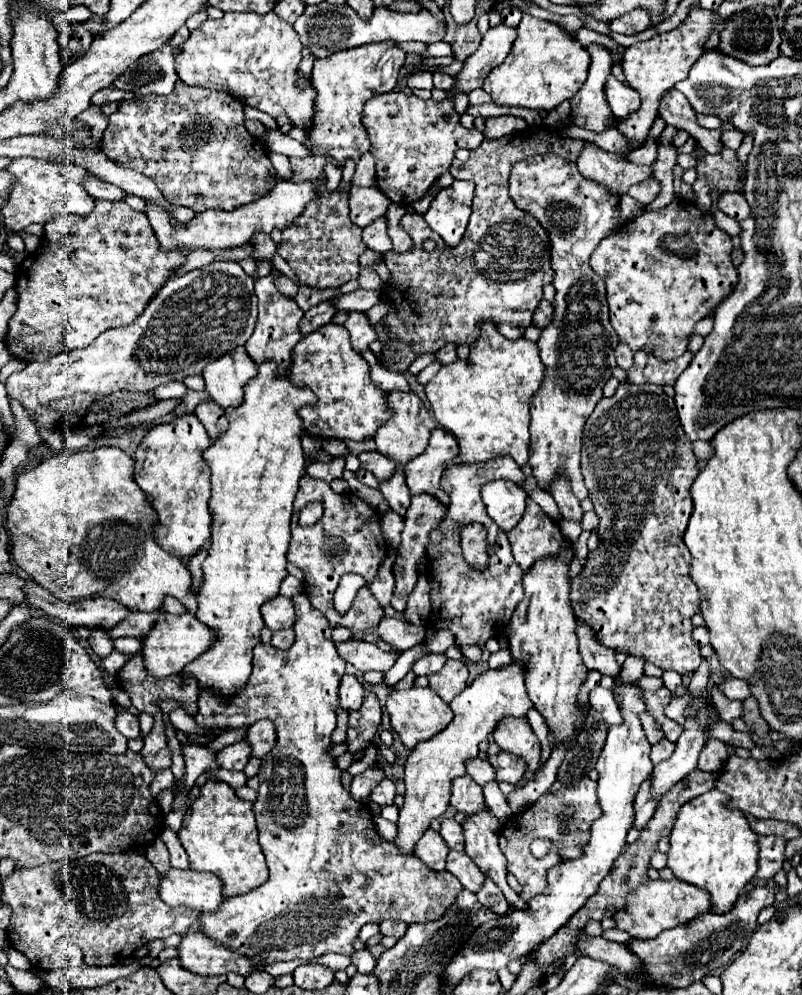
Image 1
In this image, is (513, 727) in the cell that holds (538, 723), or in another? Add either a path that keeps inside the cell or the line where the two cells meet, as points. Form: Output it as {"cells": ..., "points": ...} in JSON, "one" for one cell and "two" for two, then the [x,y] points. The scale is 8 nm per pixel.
{"cells":"two","points":[[526,717],[542,746],[541,765]]}

